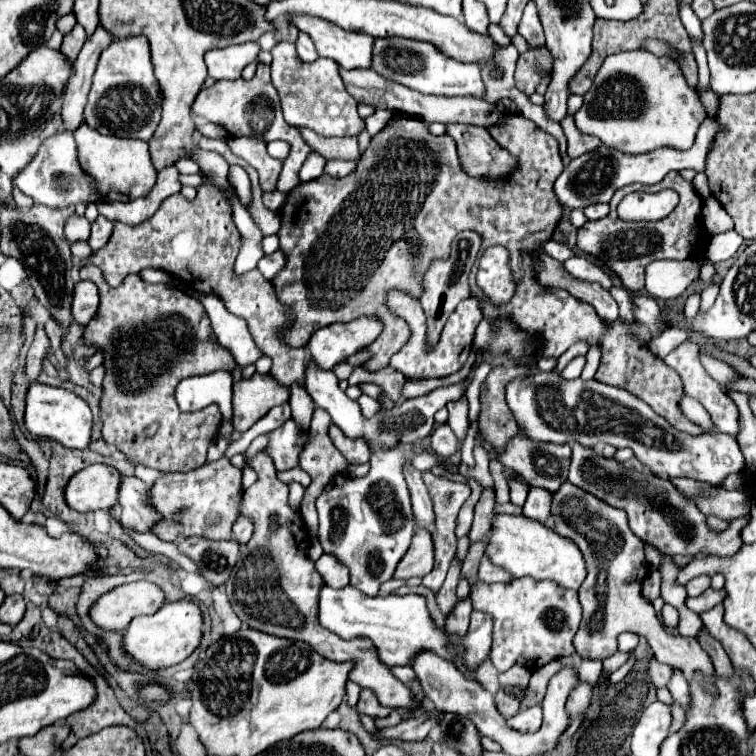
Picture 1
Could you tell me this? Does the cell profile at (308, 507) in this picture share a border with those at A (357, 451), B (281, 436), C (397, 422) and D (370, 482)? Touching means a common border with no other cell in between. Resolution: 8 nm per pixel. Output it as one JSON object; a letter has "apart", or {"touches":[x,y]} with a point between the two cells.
{"A":{"touches":[335,446]},"B":{"touches":[302,447]},"C":{"touches":[326,411]},"D":{"touches":[318,497]}}

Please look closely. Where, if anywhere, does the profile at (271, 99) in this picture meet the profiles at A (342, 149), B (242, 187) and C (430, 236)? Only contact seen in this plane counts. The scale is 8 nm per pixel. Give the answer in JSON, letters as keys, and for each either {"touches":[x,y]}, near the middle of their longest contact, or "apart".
{"A":{"touches":[305,139]},"B":"apart","C":{"touches":[293,187]}}

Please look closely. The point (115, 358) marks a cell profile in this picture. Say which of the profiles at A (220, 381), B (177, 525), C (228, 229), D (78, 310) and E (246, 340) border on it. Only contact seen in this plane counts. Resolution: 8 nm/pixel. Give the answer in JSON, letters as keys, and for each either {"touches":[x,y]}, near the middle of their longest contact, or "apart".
{"A":{"touches":[205,406]},"B":{"touches":[185,472]},"C":{"touches":[105,278]},"D":{"touches":[98,296]},"E":{"touches":[226,348]}}

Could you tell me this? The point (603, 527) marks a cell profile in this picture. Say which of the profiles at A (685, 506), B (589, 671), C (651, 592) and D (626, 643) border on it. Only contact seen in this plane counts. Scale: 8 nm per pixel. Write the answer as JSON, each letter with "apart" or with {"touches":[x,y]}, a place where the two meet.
{"A":{"touches":[627,518]},"B":{"touches":[591,659]},"C":{"touches":[641,589]},"D":{"touches":[623,632]}}

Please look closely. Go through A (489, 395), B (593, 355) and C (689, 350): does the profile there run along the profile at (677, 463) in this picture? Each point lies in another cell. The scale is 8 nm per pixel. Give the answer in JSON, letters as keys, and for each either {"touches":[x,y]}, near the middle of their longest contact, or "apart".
{"A":{"touches":[506,399]},"B":{"touches":[586,380]},"C":{"touches":[724,432]}}

